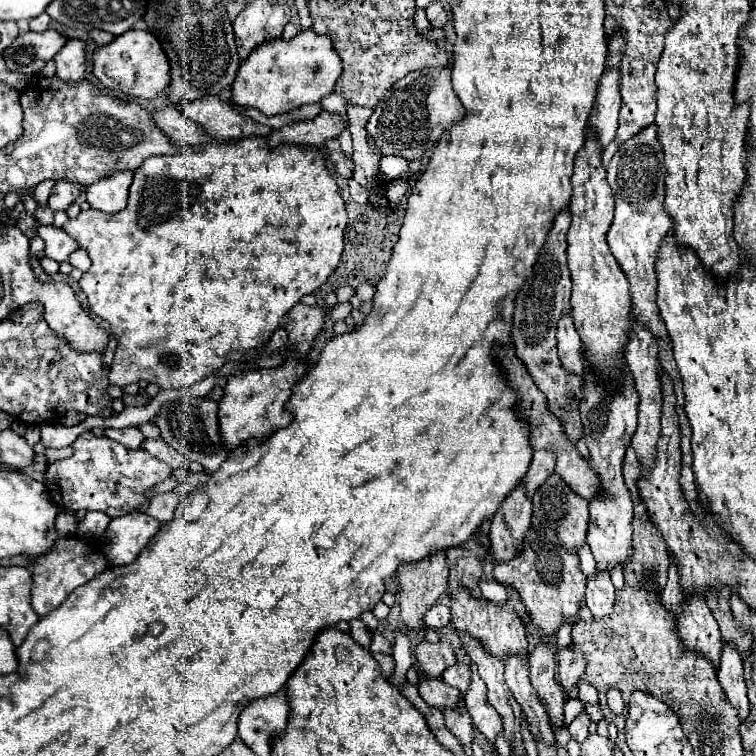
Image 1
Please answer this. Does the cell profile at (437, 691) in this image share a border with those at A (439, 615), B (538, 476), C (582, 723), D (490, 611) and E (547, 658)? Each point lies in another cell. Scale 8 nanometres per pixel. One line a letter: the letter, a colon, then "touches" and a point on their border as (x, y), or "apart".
A: apart
B: apart
C: apart
D: apart
E: apart

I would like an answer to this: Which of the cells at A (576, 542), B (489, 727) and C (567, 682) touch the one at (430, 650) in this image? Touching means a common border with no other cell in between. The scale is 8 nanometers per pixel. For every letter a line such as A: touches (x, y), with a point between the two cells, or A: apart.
A: apart
B: apart
C: apart

